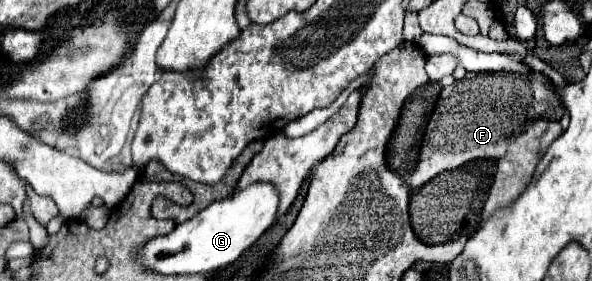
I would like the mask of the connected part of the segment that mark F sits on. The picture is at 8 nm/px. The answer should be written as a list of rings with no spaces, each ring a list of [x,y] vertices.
[[[467,72],[463,80],[443,88],[427,122],[423,146],[419,146],[419,162],[415,162],[415,170],[401,174],[407,188],[421,188],[439,172],[459,168],[471,160],[501,158],[509,142],[529,126],[529,120],[559,120],[563,106],[547,90],[547,80],[547,76],[529,80],[515,72]]]

